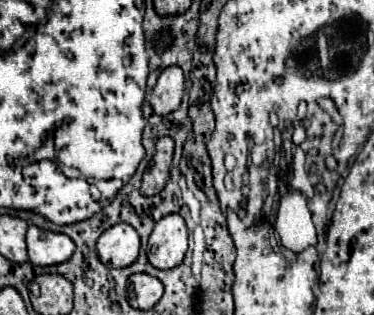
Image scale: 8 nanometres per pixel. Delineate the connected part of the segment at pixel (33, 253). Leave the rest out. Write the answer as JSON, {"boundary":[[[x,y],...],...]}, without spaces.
{"boundary":[[[29,225],[27,249],[29,249],[29,261],[33,265],[45,267],[45,265],[57,265],[67,261],[75,251],[75,243],[65,233],[55,233]]]}

